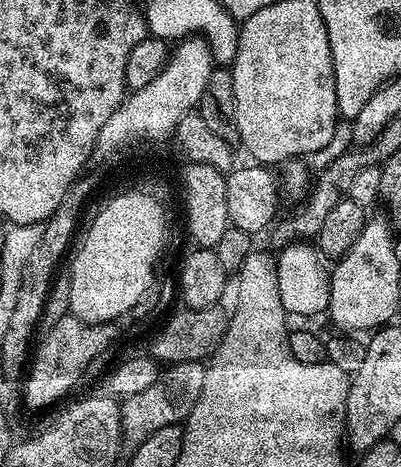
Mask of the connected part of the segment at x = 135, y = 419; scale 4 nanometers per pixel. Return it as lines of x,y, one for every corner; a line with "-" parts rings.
177,362
161,369
157,382
150,384
150,388
142,388
142,392
137,395
125,397
120,408
120,417
124,424
124,442
135,448
142,444
142,440
146,440
146,436
154,436
158,428
187,422
202,392
204,368
204,362

